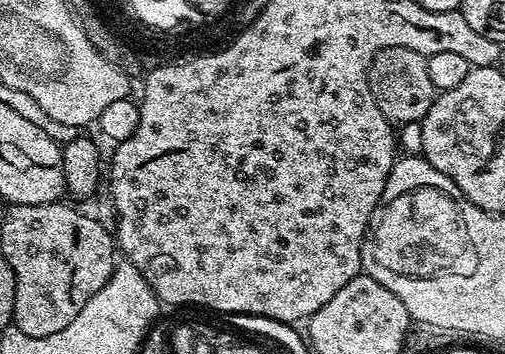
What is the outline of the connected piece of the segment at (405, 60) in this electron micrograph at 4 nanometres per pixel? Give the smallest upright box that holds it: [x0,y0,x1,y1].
[367,47,437,125]

